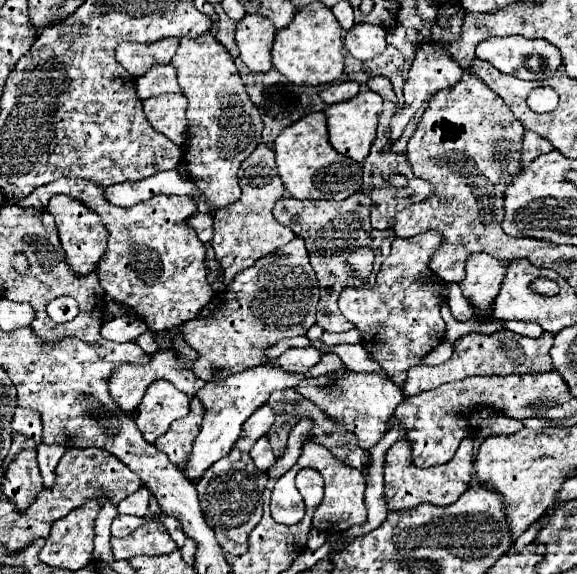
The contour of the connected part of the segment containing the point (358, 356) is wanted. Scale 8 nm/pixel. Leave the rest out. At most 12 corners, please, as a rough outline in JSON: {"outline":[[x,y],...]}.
{"outline":[[321,340],[311,344],[326,353],[335,352],[347,370],[385,374],[361,344],[327,348]]}

